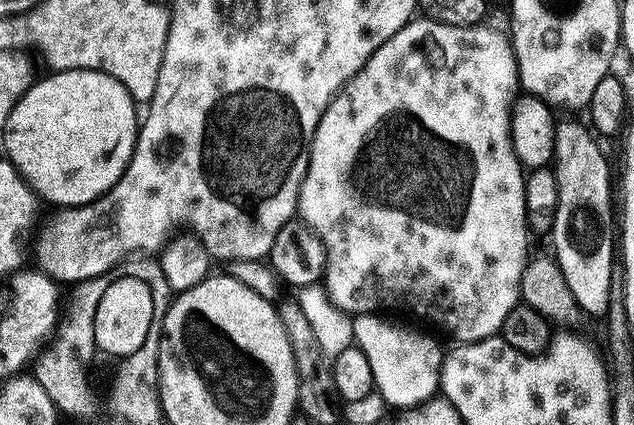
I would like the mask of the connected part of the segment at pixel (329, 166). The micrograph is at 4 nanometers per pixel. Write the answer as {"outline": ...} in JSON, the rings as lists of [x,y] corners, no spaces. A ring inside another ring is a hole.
{"outline":[[[423,18],[409,20],[406,26],[402,26],[402,30],[398,30],[398,34],[394,34],[394,38],[390,38],[382,46],[378,46],[378,50],[374,50],[372,57],[364,63],[364,68],[358,70],[356,77],[353,80],[349,80],[342,91],[330,101],[327,110],[324,111],[322,118],[318,122],[318,130],[314,134],[312,147],[308,154],[308,169],[300,187],[298,216],[305,227],[315,233],[324,247],[325,262],[322,287],[328,292],[328,297],[332,300],[334,306],[340,308],[343,312],[351,314],[353,317],[367,316],[369,314],[392,314],[388,312],[405,312],[408,316],[417,316],[418,319],[425,320],[426,323],[433,324],[436,328],[441,328],[452,339],[452,342],[472,344],[476,340],[485,340],[497,335],[501,331],[504,319],[510,314],[512,308],[521,303],[520,283],[525,267],[530,260],[530,255],[528,256],[528,235],[530,235],[530,229],[527,225],[528,211],[524,201],[526,172],[512,144],[512,118],[510,115],[510,109],[517,99],[518,89],[520,88],[520,73],[516,71],[516,56],[512,52],[509,37],[505,33],[503,36],[496,28],[487,28],[486,25],[487,23],[481,22],[474,25],[473,28],[459,28],[458,26],[446,26],[442,22],[434,22]]]}

